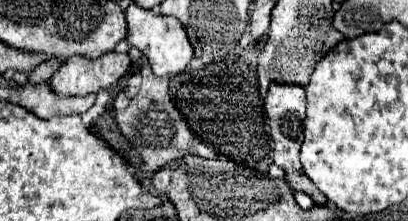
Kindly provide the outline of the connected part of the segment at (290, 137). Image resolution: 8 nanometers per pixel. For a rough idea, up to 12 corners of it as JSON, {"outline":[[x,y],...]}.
{"outline":[[271,83],[265,113],[273,163],[293,189],[313,203],[325,195],[309,183],[299,161],[305,89]]}

